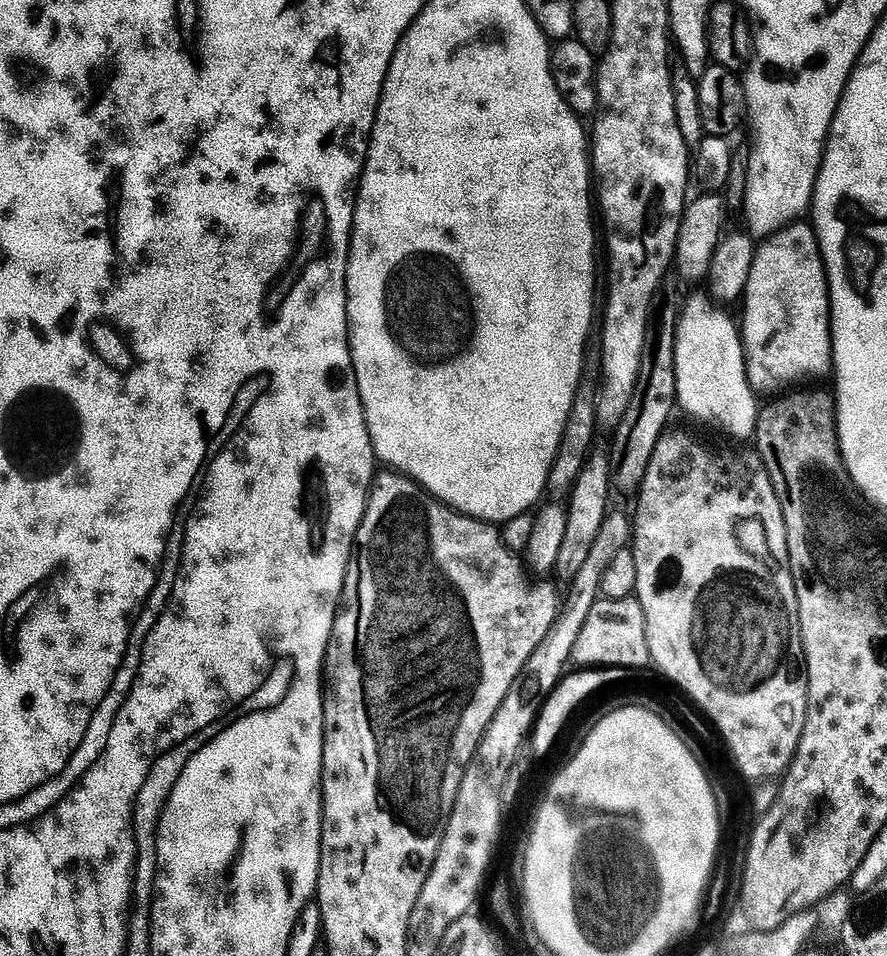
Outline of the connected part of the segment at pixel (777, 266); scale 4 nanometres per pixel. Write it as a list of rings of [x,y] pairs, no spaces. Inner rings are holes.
[[[797,222],[781,228],[755,249],[743,304],[745,366],[755,393],[772,398],[799,385],[796,383],[807,376],[829,371],[832,363],[832,304],[828,301],[824,256],[811,223]]]

